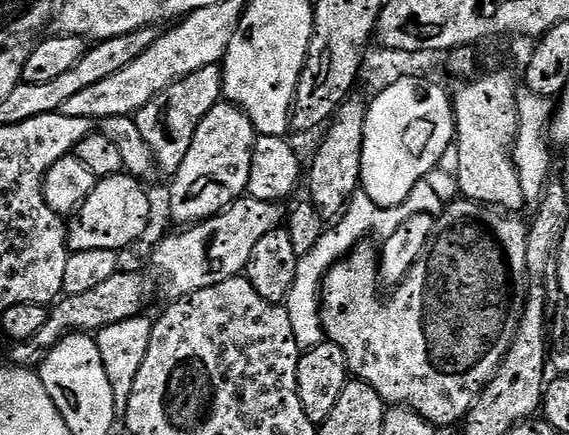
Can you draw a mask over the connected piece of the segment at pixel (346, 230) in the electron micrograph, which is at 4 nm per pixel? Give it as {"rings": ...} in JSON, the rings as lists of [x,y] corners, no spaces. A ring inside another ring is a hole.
{"rings":[[[427,178],[416,182],[412,194],[408,194],[408,198],[404,198],[404,202],[395,208],[381,208],[376,206],[376,202],[372,202],[372,198],[368,198],[366,192],[361,190],[355,192],[346,206],[346,211],[320,234],[320,242],[316,242],[316,246],[312,246],[308,254],[298,258],[296,282],[292,282],[292,290],[284,301],[284,307],[288,310],[288,318],[292,318],[292,334],[296,334],[299,349],[314,348],[323,343],[322,279],[326,277],[333,264],[343,260],[353,248],[370,238],[373,232],[378,238],[385,238],[391,236],[401,224],[408,222],[408,218],[416,214],[428,214],[435,218],[442,215],[444,211],[442,196],[432,181],[433,179]]]}

